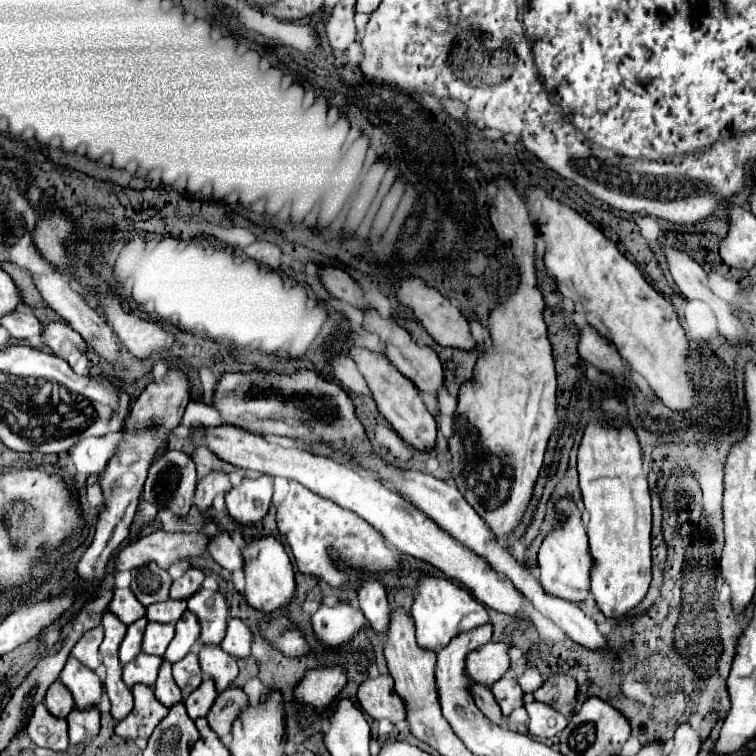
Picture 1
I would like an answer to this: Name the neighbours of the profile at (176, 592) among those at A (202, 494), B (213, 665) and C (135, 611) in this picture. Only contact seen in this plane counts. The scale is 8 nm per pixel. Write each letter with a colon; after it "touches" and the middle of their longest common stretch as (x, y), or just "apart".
A: apart
B: apart
C: apart

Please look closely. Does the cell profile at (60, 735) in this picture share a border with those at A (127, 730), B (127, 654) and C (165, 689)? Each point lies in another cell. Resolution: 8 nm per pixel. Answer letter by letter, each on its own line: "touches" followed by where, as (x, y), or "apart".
A: apart
B: apart
C: apart

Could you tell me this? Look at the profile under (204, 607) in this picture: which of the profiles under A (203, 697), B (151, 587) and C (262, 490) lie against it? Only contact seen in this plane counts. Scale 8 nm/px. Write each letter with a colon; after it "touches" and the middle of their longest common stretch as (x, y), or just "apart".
A: apart
B: apart
C: apart

